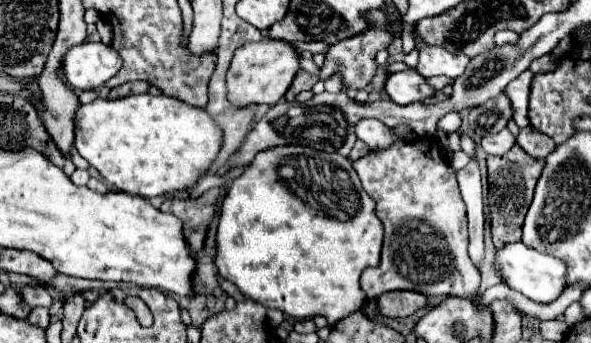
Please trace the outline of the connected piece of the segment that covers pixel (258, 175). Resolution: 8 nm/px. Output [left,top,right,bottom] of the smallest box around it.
[215,147,383,325]

